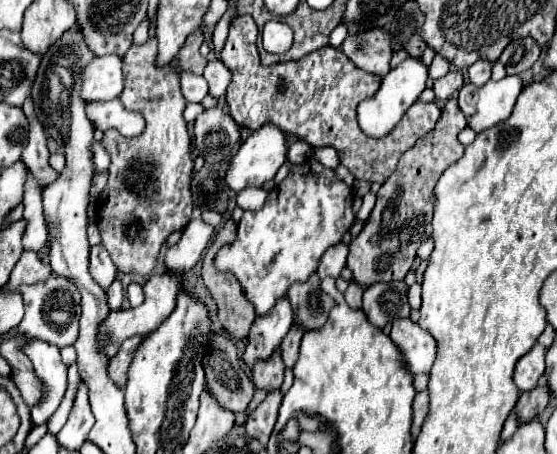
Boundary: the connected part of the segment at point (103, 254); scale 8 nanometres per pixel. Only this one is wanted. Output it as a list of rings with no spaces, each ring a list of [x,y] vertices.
[[[97,244],[97,246],[91,248],[91,266],[89,266],[89,272],[91,272],[93,280],[95,280],[103,290],[107,290],[107,286],[111,286],[111,282],[115,280],[117,268],[115,268],[109,252],[105,250],[105,246]]]

